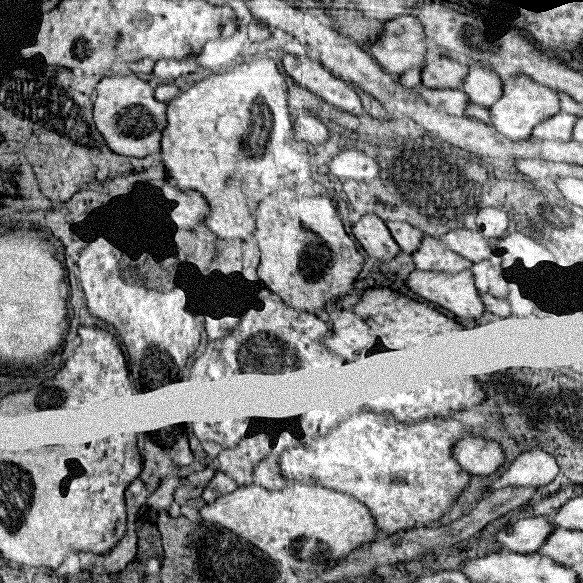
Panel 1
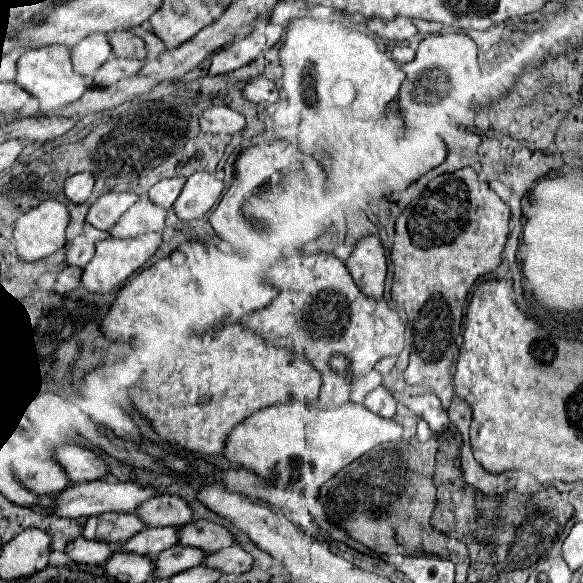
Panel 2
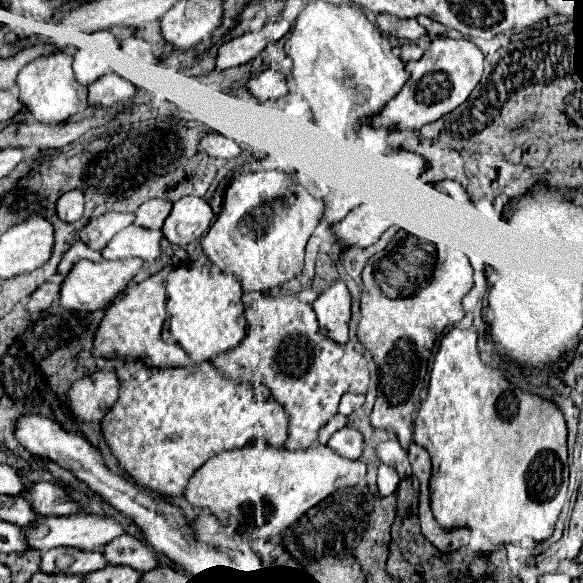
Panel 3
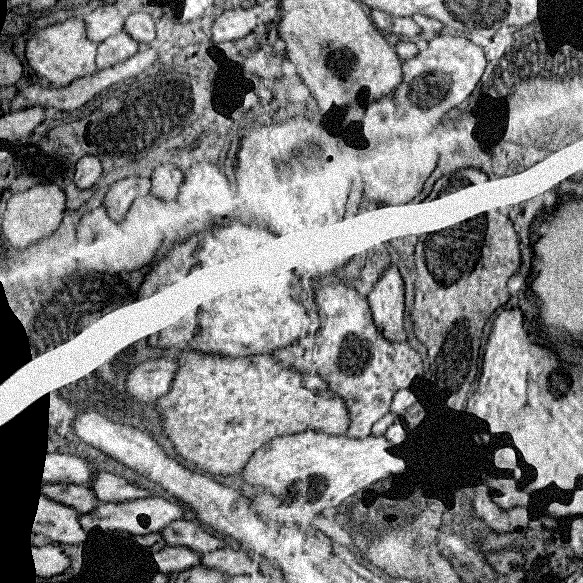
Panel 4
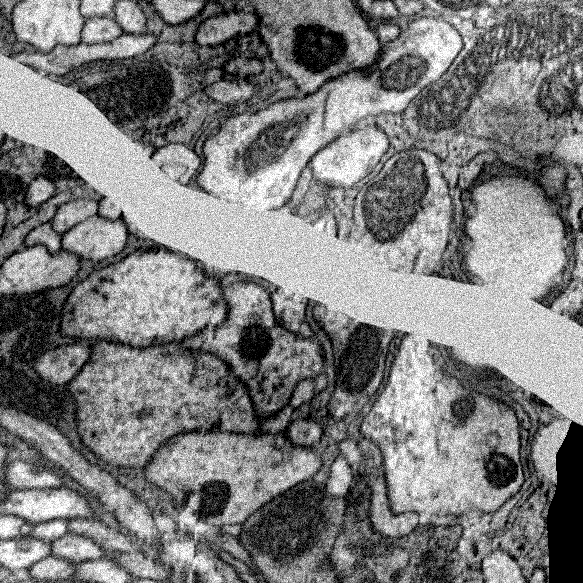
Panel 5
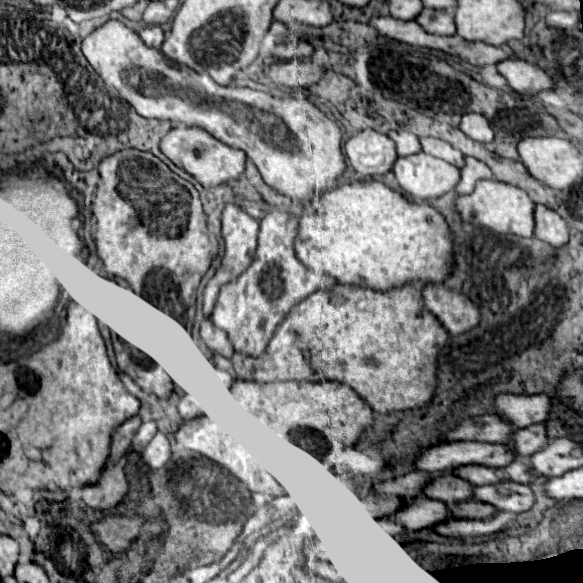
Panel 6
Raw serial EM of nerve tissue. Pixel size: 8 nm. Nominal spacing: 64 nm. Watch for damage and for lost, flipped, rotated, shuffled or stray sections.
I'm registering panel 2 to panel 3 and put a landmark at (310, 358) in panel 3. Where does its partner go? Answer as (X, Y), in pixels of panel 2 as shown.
(348, 313)

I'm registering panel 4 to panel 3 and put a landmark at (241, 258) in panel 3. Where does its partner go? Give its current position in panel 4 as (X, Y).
(276, 217)

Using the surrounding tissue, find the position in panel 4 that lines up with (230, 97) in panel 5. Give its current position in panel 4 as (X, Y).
(256, 100)

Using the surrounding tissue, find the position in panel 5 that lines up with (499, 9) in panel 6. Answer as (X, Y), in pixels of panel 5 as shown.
(42, 13)

